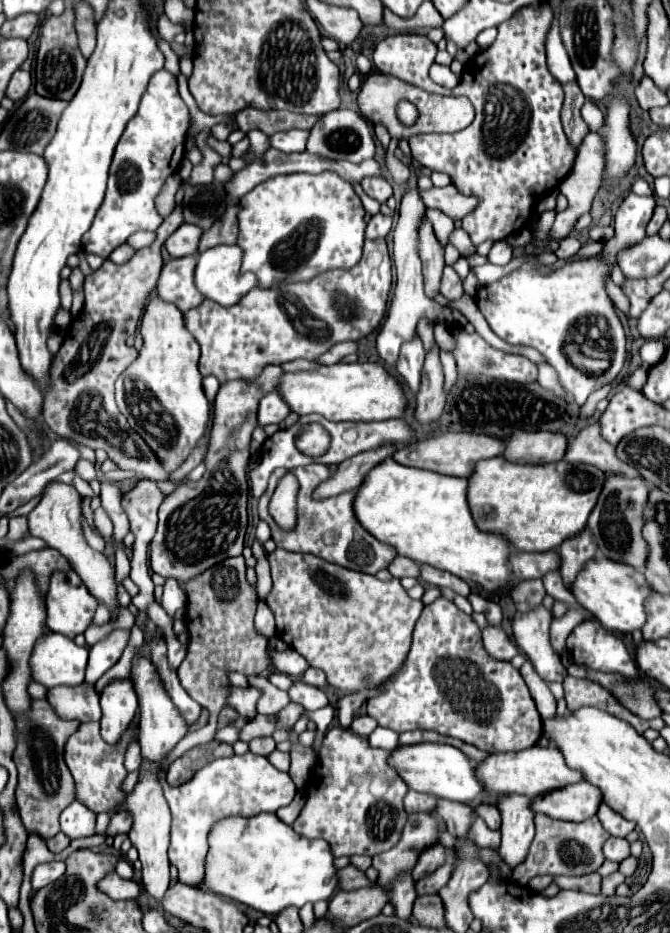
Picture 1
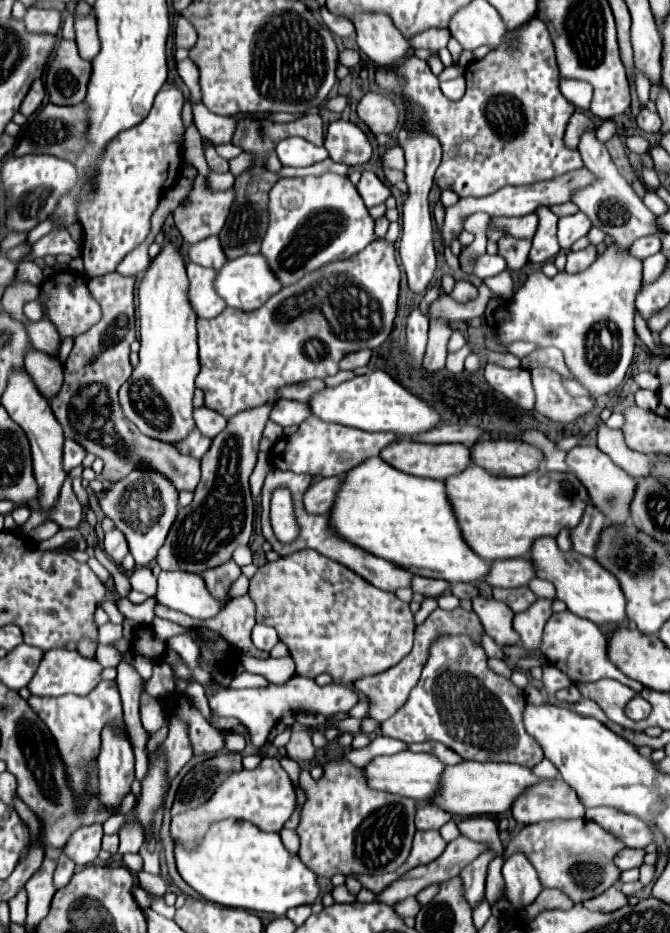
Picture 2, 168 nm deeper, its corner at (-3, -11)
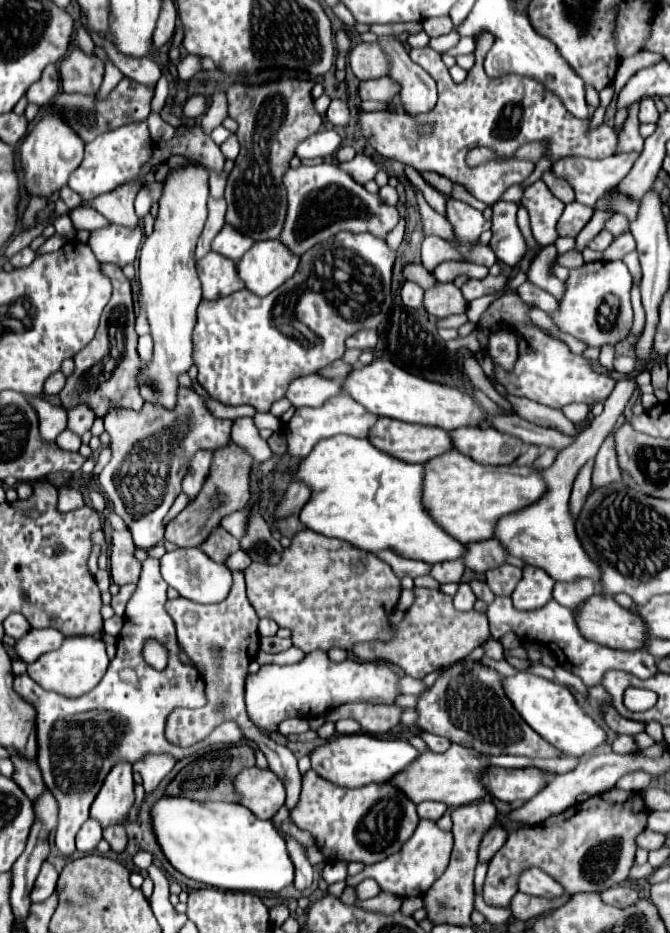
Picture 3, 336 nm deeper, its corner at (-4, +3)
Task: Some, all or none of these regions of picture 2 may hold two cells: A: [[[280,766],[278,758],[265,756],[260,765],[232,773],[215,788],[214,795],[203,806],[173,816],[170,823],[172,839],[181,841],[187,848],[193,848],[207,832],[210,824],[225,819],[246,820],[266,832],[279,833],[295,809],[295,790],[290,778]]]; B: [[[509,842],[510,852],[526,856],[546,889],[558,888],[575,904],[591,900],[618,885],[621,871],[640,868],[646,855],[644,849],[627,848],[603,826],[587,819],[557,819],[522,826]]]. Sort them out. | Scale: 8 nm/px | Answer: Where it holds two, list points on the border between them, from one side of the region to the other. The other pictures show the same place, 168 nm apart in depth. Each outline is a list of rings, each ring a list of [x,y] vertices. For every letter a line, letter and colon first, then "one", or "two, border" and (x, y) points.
A: one
B: two, border (626, 848), (613, 859), (615, 865), (621, 870)

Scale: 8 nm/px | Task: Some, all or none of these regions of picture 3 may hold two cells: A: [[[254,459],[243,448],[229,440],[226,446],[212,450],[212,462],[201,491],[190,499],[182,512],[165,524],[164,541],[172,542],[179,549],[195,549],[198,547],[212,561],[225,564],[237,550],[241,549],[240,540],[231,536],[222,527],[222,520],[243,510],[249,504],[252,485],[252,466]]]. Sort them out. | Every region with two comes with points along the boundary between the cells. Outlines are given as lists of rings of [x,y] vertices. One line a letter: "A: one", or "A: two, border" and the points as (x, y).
A: two, border (221, 527), (218, 527), (197, 546)

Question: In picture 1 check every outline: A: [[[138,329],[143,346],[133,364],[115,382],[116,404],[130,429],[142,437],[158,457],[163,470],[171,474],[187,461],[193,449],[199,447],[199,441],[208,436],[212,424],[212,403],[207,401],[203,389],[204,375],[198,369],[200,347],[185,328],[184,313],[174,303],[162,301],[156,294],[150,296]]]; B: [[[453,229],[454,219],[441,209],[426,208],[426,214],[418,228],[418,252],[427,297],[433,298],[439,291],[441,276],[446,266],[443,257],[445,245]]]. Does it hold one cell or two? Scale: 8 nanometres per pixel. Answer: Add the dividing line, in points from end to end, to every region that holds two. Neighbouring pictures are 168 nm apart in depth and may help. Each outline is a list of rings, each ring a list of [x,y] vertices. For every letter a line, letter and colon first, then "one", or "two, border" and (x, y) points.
A: one
B: two, border (426, 215), (432, 225), (436, 238), (444, 246)

